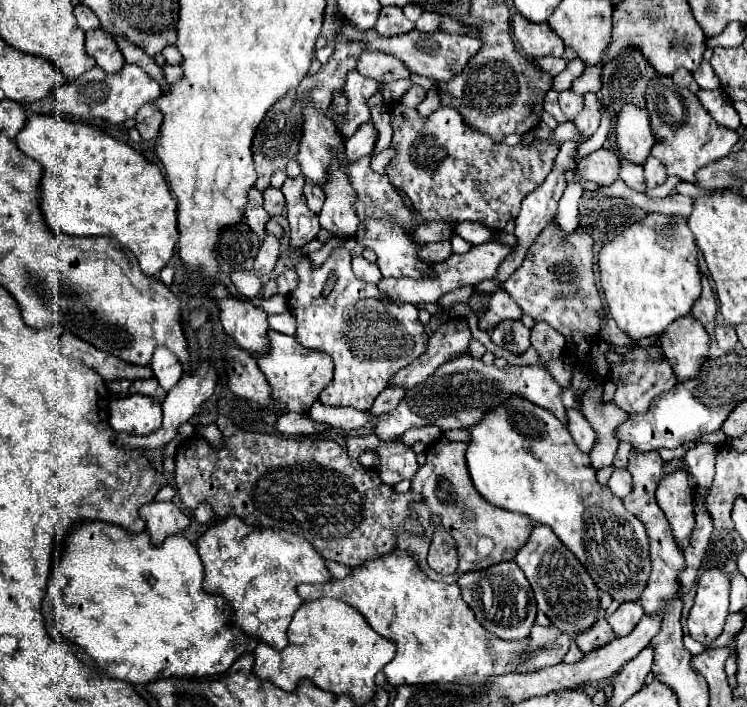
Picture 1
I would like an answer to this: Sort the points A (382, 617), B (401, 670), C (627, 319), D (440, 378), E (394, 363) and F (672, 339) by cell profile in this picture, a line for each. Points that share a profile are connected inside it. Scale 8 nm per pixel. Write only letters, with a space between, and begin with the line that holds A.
A B
C
D
E
F

